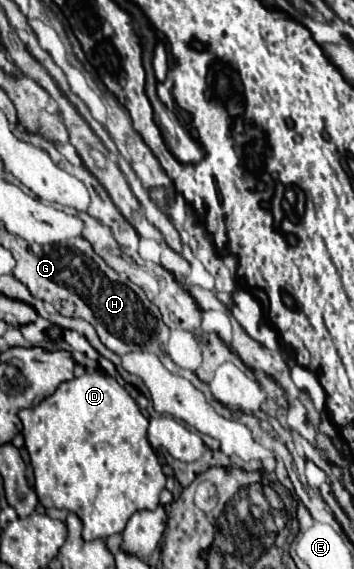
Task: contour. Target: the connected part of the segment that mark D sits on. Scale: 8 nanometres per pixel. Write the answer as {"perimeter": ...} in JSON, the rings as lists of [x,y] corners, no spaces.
{"perimeter":[[[84,373],[72,381],[64,381],[54,395],[30,409],[20,409],[18,417],[24,425],[24,441],[30,453],[30,461],[36,475],[36,495],[40,503],[50,509],[68,509],[76,513],[84,525],[82,539],[108,539],[110,535],[122,533],[132,513],[142,509],[156,509],[158,495],[164,489],[166,477],[158,463],[154,449],[146,439],[148,419],[140,413],[136,401],[126,393],[124,387],[110,375]]]}

